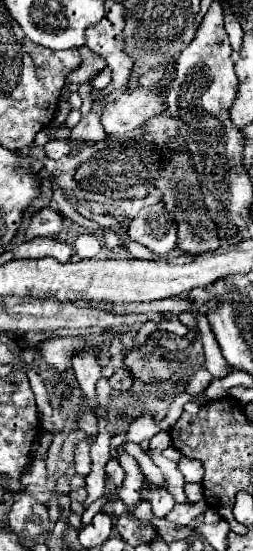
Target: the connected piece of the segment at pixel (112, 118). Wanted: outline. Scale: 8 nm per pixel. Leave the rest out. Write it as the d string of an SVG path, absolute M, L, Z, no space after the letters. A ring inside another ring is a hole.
M164 66L148 70L140 78L144 88L126 90L118 100L106 104L106 108L102 110L102 126L108 136L122 136L166 108L162 94L150 92L150 88L156 82L160 82L162 74L164 74Z

